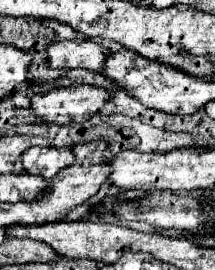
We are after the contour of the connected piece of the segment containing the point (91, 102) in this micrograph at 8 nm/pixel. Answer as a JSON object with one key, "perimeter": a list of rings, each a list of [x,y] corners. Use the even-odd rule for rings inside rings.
{"perimeter":[[[77,86],[77,88],[57,88],[47,94],[33,96],[31,112],[43,118],[47,124],[73,124],[85,122],[95,112],[109,102],[111,94],[105,88],[95,86]]]}

